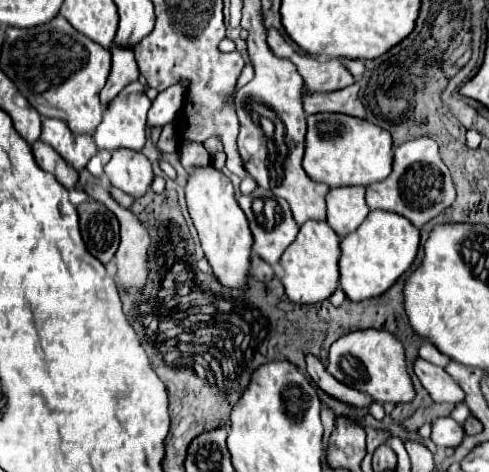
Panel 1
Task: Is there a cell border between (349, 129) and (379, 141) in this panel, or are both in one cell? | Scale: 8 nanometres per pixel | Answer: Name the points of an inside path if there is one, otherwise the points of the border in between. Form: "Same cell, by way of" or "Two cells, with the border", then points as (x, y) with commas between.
Same cell, by way of (378, 140)

